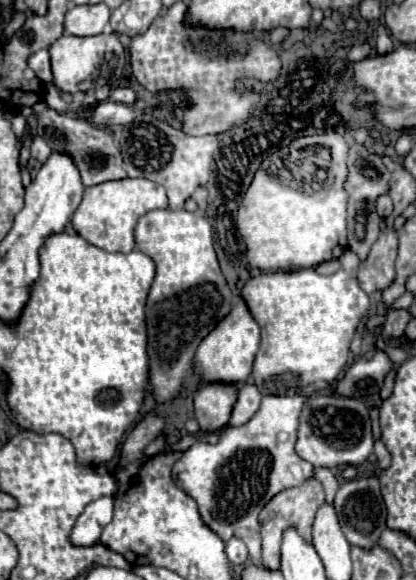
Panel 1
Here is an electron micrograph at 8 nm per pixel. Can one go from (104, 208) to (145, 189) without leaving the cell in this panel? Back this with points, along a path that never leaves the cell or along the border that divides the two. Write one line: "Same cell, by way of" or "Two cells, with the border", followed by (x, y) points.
Same cell, by way of (109, 211)

